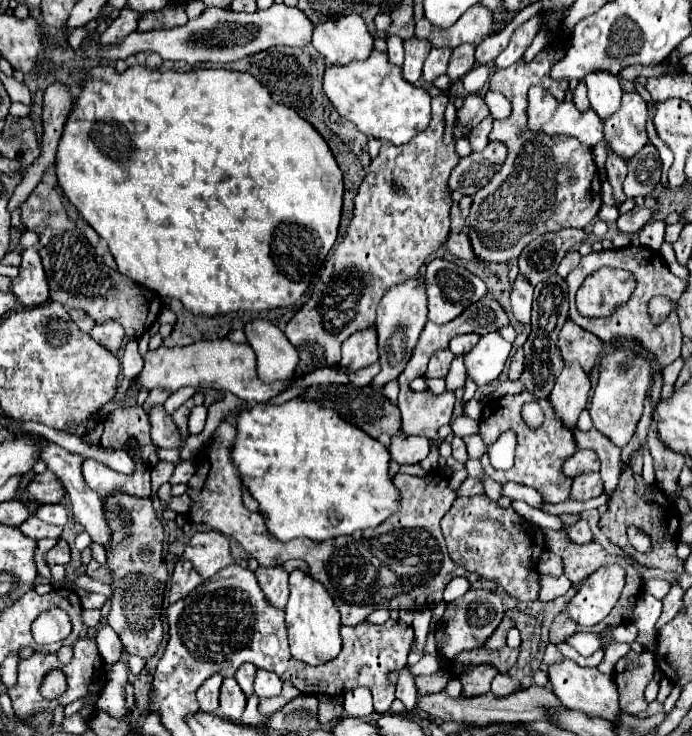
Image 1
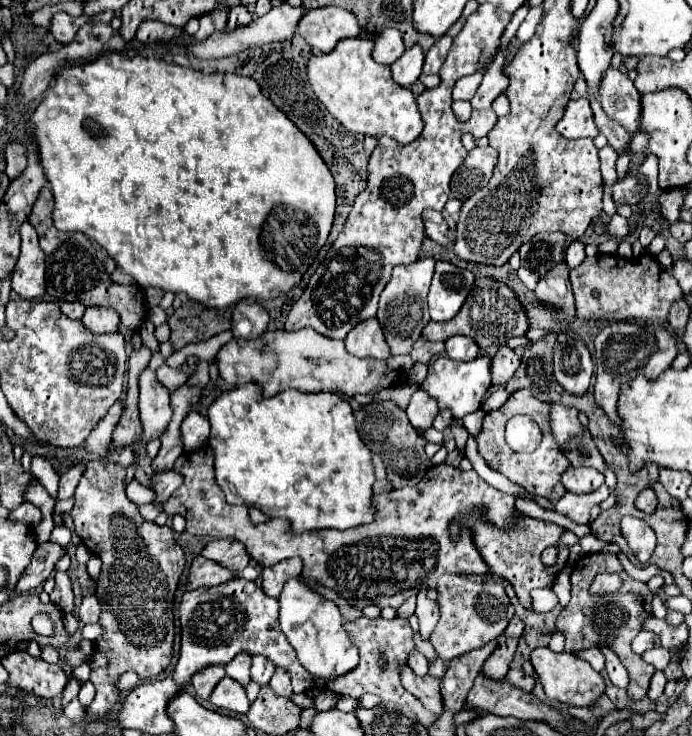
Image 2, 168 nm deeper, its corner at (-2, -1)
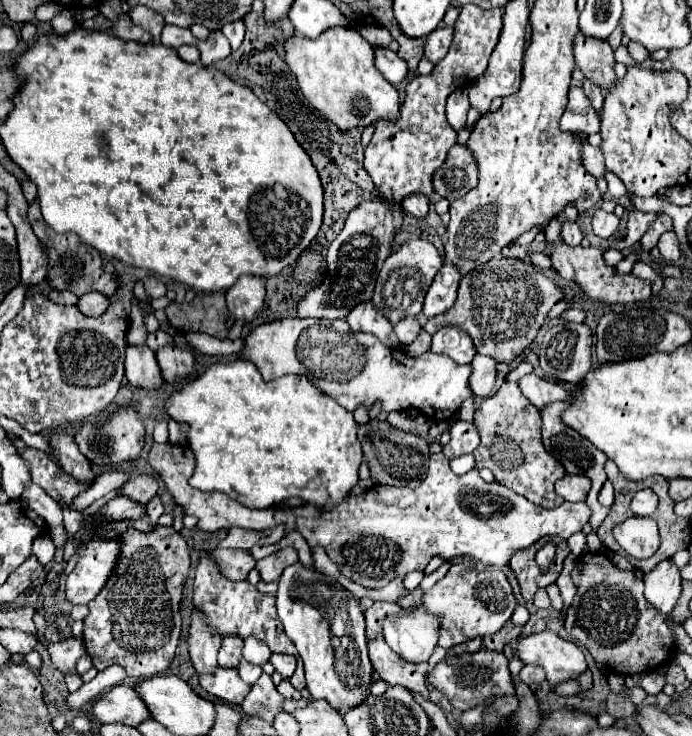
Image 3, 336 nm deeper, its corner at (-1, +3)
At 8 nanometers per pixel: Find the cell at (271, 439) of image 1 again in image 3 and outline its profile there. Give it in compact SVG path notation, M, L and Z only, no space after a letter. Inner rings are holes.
M241 359L215 363L167 401L167 413L191 425L187 439L197 457L197 467L189 485L195 489L221 491L251 509L269 509L291 497L329 509L343 503L359 483L363 449L357 439L353 413L325 397L303 375L285 375L267 383L253 363Z

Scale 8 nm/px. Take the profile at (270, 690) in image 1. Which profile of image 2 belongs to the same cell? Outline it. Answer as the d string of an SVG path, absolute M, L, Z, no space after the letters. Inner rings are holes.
M254 655L252 657L252 667L250 667L250 677L252 681L256 681L258 685L268 685L270 677L274 675L274 663L270 659L266 659L264 655Z

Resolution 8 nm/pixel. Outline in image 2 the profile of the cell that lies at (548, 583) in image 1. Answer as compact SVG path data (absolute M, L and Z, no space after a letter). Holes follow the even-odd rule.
M534 589L532 591L532 609L536 613L548 613L558 605L558 599L554 599L552 589Z

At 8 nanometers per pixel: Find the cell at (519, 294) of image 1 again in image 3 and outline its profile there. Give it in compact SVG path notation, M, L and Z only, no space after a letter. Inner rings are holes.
M533 253L529 257L529 261L533 263L533 267L537 267L537 271L541 273L549 273L551 271L551 259L545 253Z

